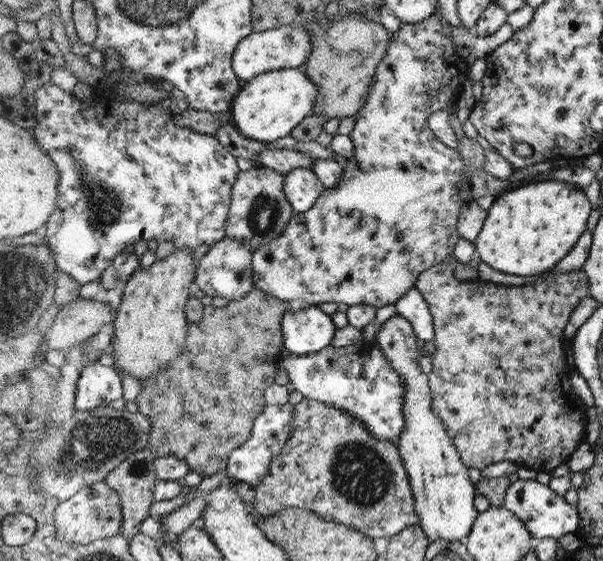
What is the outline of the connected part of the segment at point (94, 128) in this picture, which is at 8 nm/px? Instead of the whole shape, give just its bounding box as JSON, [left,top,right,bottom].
[34,77,242,286]

